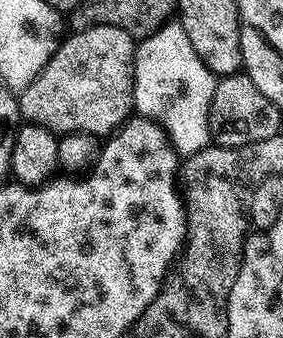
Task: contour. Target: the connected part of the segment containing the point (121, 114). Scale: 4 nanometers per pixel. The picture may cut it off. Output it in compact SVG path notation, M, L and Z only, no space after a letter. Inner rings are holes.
M89 26L69 35L47 60L43 72L19 94L19 114L26 123L47 128L55 135L96 134L108 136L130 117L133 110L133 56L135 40L123 28Z

